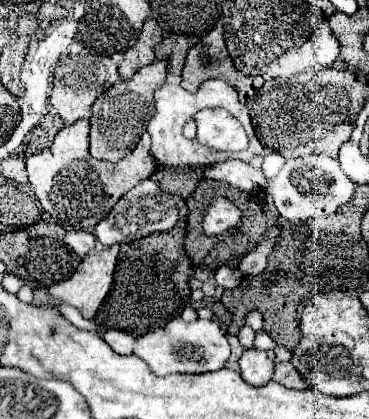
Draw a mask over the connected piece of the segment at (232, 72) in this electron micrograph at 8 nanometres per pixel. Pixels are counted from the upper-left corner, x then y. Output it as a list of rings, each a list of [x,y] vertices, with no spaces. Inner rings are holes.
[[[219,21],[213,25],[211,31],[207,31],[207,33],[199,39],[199,43],[197,43],[193,49],[189,49],[187,61],[185,61],[185,69],[183,69],[183,75],[181,75],[181,77],[183,77],[183,81],[181,81],[183,89],[187,89],[187,91],[191,91],[191,93],[193,93],[203,81],[207,81],[207,79],[225,79],[231,87],[237,89],[239,99],[241,99],[243,103],[247,103],[251,97],[255,97],[257,91],[259,91],[259,87],[263,85],[263,79],[261,79],[261,77],[245,77],[245,75],[241,75],[241,73],[235,69],[235,65],[233,65],[233,61],[231,61],[231,57],[229,57],[229,53],[227,53],[227,49],[225,49],[225,43],[223,43],[223,25],[221,25]]]

